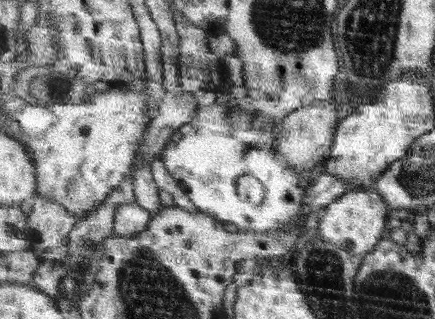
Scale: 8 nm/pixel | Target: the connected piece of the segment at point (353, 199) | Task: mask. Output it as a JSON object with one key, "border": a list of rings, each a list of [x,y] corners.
{"border":[[[369,189],[362,191],[352,191],[347,195],[344,195],[341,199],[338,199],[335,203],[332,203],[323,213],[320,214],[320,234],[324,237],[324,240],[328,240],[334,243],[340,249],[346,249],[351,254],[359,254],[366,256],[372,251],[376,250],[376,247],[383,241],[388,234],[388,220],[391,215],[391,204],[381,195],[380,192]]]}

